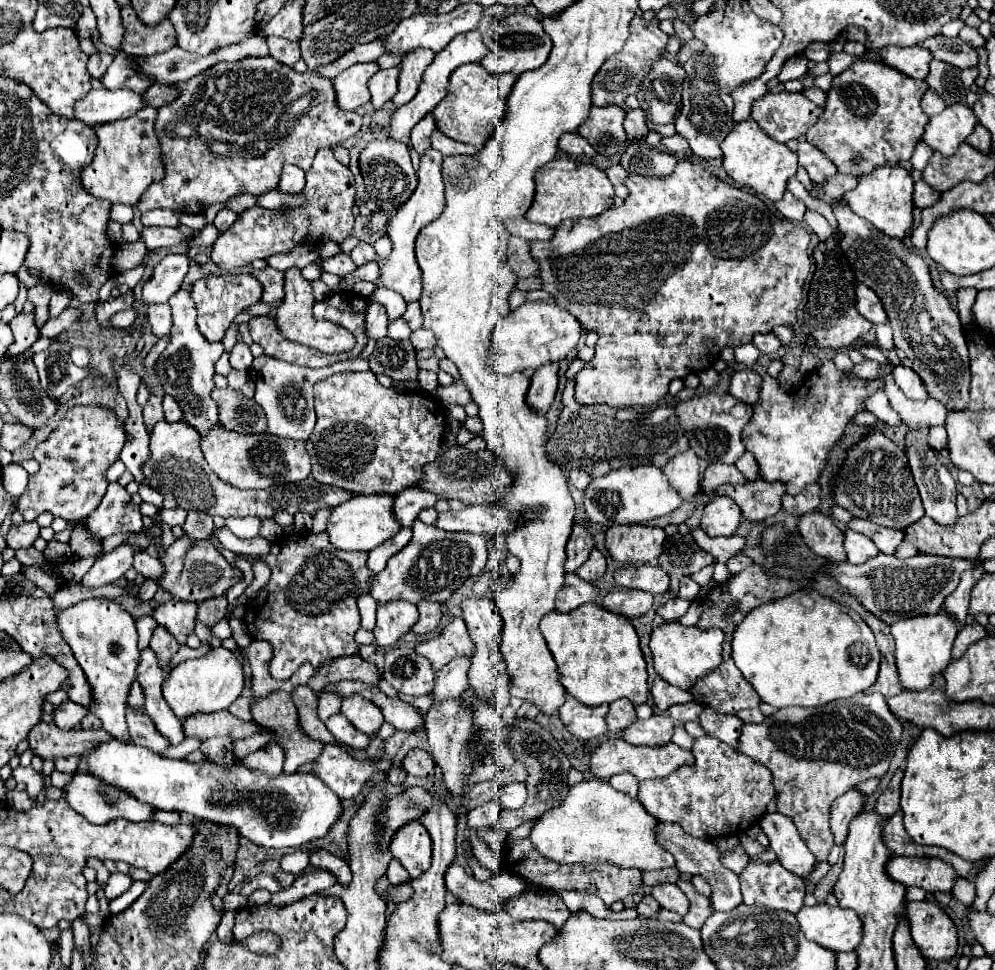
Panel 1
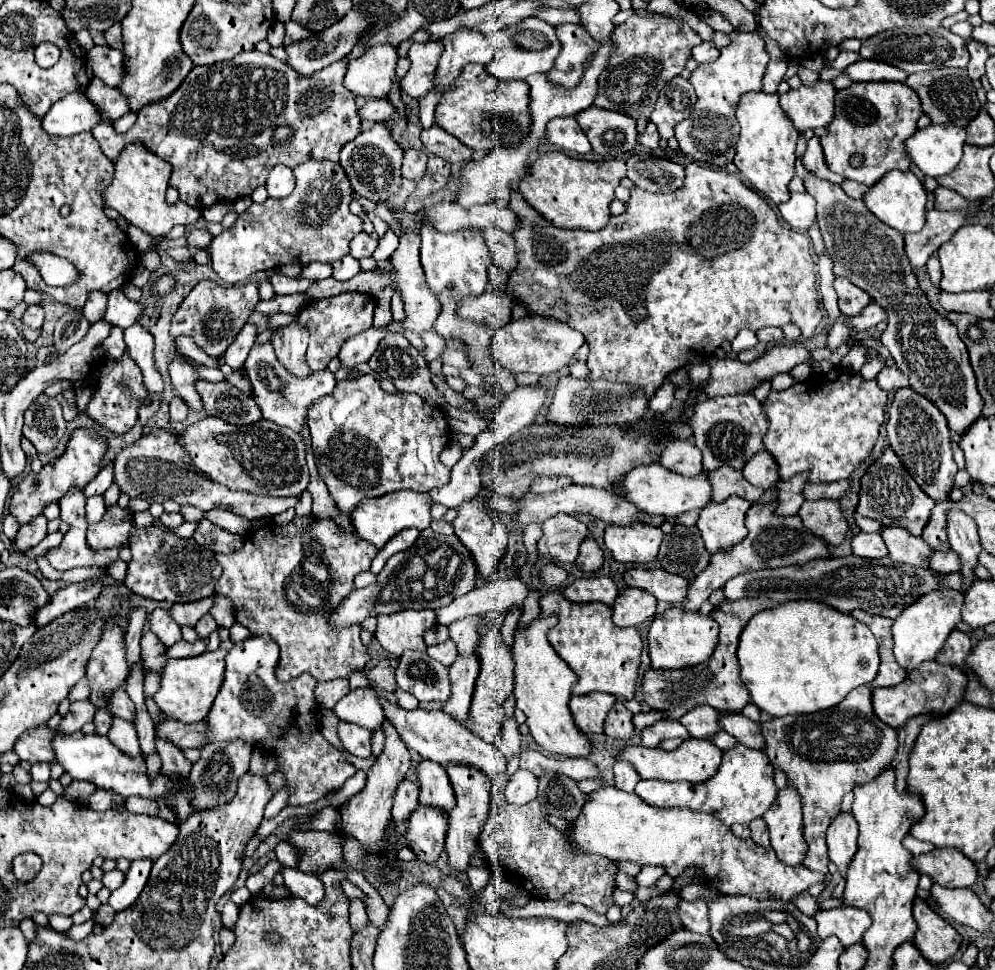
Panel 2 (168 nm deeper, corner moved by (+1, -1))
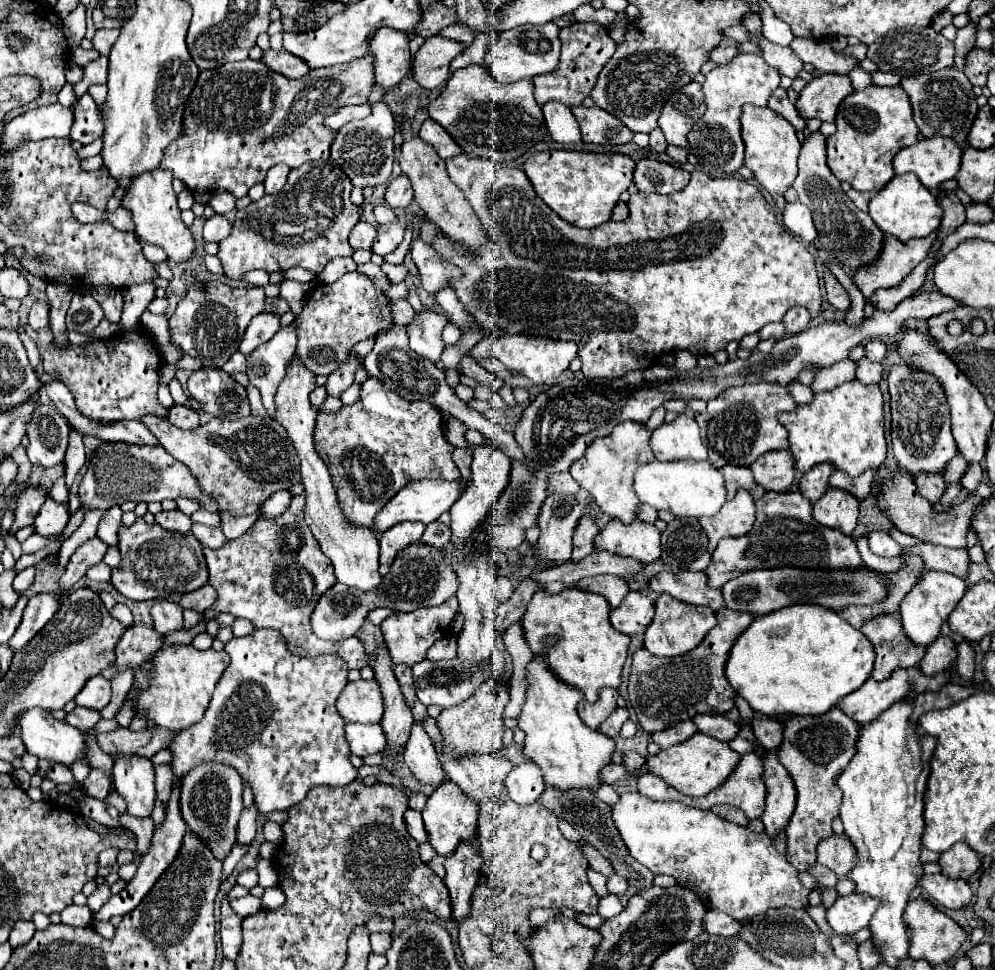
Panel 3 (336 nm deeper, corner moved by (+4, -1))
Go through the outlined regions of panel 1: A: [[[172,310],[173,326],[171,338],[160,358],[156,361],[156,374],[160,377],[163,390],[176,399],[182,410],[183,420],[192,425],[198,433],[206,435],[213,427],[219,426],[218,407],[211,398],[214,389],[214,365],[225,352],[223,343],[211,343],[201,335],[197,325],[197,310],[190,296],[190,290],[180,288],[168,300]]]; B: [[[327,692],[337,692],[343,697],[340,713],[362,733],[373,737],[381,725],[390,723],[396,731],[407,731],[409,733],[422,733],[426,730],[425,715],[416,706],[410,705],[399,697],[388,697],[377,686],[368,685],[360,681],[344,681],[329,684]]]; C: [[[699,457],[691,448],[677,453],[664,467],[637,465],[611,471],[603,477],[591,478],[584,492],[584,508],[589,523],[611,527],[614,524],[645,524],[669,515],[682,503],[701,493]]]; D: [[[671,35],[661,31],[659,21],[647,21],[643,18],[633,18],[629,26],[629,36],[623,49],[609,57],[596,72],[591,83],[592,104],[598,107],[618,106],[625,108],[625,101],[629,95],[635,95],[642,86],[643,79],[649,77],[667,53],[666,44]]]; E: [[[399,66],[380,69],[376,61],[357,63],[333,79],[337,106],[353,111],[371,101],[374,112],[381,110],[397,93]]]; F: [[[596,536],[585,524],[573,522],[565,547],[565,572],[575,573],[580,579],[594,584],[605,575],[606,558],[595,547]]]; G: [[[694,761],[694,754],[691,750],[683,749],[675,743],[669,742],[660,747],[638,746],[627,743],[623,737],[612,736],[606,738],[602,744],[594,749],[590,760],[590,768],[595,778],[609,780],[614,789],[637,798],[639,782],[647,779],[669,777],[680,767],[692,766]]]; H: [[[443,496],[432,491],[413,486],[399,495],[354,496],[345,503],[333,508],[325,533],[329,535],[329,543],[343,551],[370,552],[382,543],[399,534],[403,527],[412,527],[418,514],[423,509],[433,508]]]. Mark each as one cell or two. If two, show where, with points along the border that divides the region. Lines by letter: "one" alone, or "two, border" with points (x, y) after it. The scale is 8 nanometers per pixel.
A: one
B: two, border (343, 698), (349, 694), (361, 694), (379, 708), (385, 721)
C: two, border (661, 468), (669, 484), (684, 502)
D: one
E: two, border (381, 70), (378, 70), (368, 80), (367, 86), (371, 100)
F: two, border (594, 545), (589, 551), (587, 558), (575, 572)
G: two, border (609, 780), (616, 773), (631, 772), (639, 781)
H: two, border (395, 496), (392, 499), (392, 514), (403, 526)

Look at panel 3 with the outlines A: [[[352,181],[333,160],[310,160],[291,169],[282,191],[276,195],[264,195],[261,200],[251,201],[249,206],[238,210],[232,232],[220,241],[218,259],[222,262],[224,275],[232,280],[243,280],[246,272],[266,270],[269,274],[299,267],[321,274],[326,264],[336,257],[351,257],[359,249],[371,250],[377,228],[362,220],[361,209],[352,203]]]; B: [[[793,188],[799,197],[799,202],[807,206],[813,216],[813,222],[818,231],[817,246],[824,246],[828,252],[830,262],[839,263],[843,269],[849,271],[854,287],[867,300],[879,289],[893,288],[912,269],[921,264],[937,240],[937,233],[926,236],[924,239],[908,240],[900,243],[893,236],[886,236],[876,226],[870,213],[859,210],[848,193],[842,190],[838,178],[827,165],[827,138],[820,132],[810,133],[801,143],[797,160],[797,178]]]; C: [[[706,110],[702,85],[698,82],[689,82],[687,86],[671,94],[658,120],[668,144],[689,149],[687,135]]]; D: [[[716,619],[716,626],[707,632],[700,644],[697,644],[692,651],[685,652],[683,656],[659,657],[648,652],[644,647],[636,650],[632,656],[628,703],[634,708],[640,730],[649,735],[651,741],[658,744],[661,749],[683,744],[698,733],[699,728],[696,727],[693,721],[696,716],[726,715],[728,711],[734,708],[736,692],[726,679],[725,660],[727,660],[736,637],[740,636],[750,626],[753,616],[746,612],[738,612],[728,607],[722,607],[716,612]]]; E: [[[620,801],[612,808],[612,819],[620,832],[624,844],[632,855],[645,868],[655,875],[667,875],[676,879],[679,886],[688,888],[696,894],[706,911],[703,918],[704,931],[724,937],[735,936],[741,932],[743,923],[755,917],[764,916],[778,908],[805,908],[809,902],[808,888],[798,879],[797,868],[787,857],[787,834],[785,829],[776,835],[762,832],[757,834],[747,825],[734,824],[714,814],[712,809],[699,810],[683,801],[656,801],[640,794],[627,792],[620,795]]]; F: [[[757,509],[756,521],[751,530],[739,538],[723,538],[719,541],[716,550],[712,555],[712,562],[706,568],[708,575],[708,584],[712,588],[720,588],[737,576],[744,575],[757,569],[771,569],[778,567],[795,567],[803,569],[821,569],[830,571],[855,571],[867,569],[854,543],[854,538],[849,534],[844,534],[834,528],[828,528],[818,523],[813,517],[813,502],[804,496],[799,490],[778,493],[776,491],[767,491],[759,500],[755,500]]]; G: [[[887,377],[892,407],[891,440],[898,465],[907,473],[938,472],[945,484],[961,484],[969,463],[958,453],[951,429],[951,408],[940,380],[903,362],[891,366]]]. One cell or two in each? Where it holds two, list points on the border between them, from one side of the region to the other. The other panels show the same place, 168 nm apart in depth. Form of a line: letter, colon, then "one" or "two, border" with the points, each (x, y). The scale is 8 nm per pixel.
A: two, border (361, 220), (349, 231), (348, 235), (348, 243), (354, 250)
B: two, border (885, 235), (881, 241), (881, 247), (877, 256), (869, 263), (853, 267), (849, 271)
C: one
D: two, border (692, 721), (687, 719), (675, 723), (665, 730), (656, 731), (650, 737)
E: two, border (709, 910), (723, 911), (742, 923)
F: one
G: two, border (957, 452), (943, 466), (941, 472)

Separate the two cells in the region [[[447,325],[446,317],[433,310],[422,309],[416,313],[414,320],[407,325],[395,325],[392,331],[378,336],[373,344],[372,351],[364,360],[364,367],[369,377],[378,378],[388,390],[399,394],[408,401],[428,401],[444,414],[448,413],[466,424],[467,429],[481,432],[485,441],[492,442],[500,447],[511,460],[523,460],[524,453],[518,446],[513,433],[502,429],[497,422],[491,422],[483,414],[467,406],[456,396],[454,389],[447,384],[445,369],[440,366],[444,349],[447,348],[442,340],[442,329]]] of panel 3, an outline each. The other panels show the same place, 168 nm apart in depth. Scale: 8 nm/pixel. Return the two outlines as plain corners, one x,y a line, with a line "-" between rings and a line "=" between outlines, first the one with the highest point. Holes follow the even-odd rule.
422,309
421,313
416,313
414,320
407,325
411,350
429,363
440,365
447,348
442,340
442,329
446,325
446,317
433,310
=
395,325
392,331
378,336
373,346
372,351
365,357
363,364
369,377
378,378
384,386
388,387
388,390
399,394
404,400
428,401
444,414
448,413
454,416
454,418
458,418
460,422
466,424
467,429
481,432
481,435
484,435
485,441
502,447
502,450
511,460
523,460
525,457
524,453
521,451
520,446
518,446
513,433
507,432
497,422
491,422
483,414
467,406
467,402
460,400
454,393
454,389
447,384
445,369
440,365
429,363
428,360
421,358
421,356
418,356
416,352
411,350
407,327

